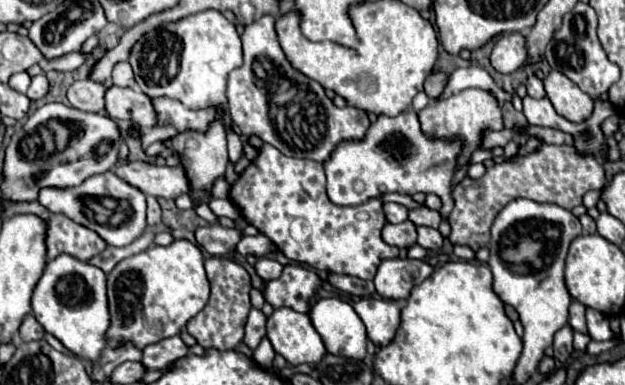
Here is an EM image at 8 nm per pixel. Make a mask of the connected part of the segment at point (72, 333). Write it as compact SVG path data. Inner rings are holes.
M59 254L55 260L45 264L45 270L33 290L31 298L33 314L45 332L53 334L65 348L77 358L95 362L105 348L103 334L107 332L107 296L105 296L105 274L103 270L79 262L69 254Z

